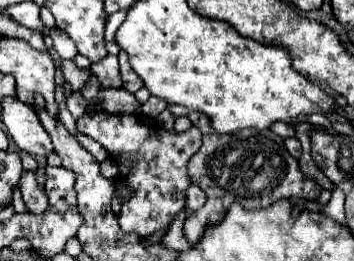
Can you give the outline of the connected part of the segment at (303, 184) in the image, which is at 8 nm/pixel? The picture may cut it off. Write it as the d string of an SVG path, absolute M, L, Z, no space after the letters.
M190 113L188 119L204 137L200 151L188 163L188 171L192 183L206 193L204 207L190 215L184 223L184 235L192 245L202 239L208 225L216 225L224 219L224 213L232 203L240 203L242 207L268 207L280 199L298 197L314 201L320 195L322 187L316 181L306 179L298 167L298 161L286 151L284 139L270 129L242 129L240 133L220 137L210 127L210 121L204 117L204 113Z

